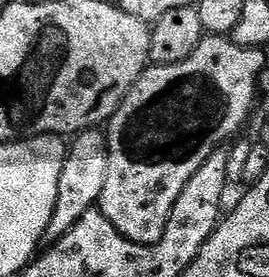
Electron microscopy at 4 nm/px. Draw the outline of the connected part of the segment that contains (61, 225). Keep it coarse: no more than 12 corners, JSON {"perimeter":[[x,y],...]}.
{"perimeter":[[86,129],[66,149],[53,245],[106,187],[108,139]]}

